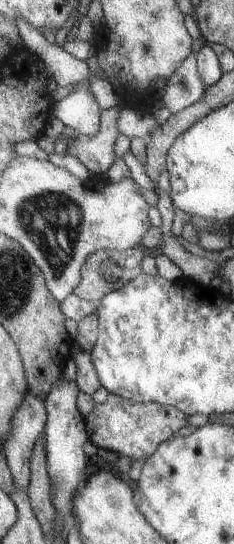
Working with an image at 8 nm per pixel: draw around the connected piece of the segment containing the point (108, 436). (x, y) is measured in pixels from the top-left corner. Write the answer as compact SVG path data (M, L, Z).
M108 393L105 402L96 403L85 416L85 427L91 443L112 452L115 460L127 457L140 462L148 458L163 440L186 426L186 420L186 414L180 409L155 402L136 403Z

